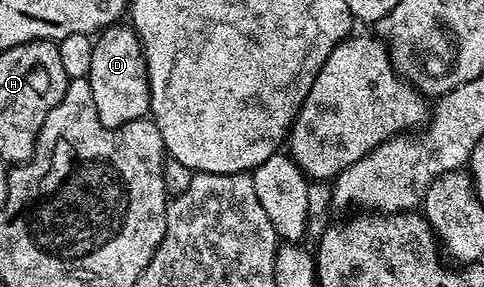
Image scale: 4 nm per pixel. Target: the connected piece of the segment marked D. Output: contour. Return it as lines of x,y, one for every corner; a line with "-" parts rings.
114,25
105,28
93,39
91,69
87,76
95,109
104,127
121,127
136,119
144,119
149,109
149,74
139,37
132,26

